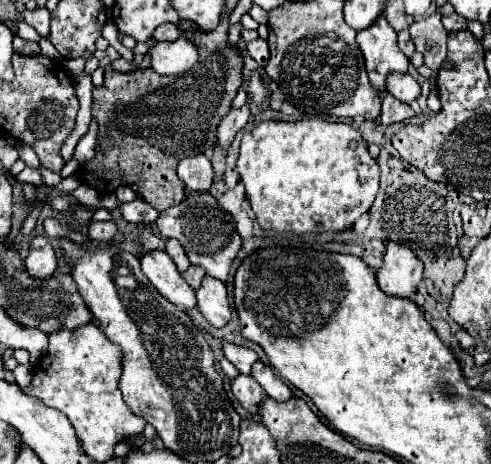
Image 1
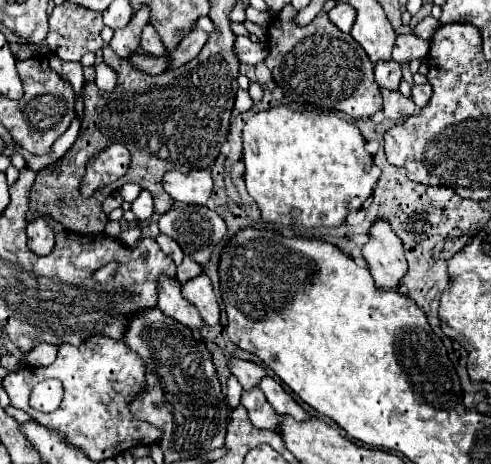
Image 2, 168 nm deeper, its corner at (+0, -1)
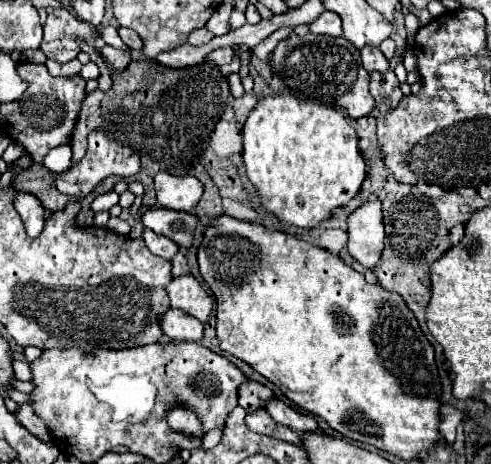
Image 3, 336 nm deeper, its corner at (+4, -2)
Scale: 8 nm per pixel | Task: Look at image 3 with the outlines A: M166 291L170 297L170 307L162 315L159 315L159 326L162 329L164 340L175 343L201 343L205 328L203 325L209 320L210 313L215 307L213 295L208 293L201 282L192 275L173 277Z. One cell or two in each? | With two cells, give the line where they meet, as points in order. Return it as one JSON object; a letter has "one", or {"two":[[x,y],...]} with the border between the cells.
{"A":{"two":[[170,307],[183,309],[203,324]]}}

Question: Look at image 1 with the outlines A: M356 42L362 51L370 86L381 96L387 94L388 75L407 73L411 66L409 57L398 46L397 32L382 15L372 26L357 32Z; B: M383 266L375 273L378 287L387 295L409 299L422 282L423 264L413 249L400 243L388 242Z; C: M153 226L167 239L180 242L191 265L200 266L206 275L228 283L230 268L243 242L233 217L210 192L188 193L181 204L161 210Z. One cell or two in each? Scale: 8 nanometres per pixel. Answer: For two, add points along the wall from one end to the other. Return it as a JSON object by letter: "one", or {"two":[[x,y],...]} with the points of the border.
{"A":"one","B":"one","C":"one"}

